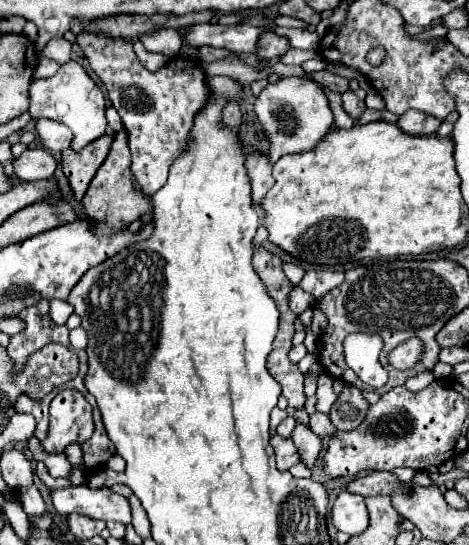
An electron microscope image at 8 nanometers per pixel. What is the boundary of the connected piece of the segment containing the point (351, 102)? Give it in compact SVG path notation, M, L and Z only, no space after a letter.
M354 92L342 96L342 104L346 112L355 119L358 119L365 110L365 102L360 101Z

